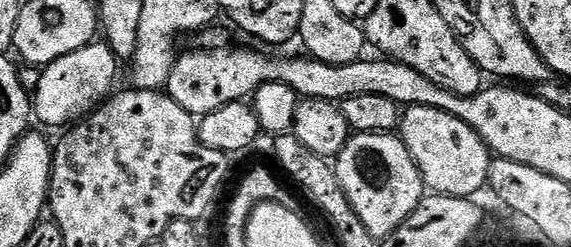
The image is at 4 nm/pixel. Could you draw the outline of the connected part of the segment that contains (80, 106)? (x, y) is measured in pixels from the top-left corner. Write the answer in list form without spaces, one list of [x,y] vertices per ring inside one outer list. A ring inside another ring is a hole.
[[[104,42],[84,46],[68,55],[64,55],[41,73],[41,80],[32,96],[32,112],[46,126],[70,126],[93,112],[115,89],[114,82],[119,61]]]

